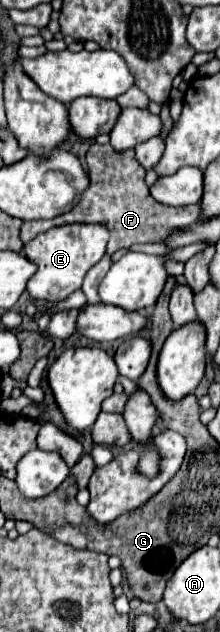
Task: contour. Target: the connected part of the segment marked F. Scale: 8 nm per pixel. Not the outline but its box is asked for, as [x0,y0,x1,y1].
[22,143,200,255]

